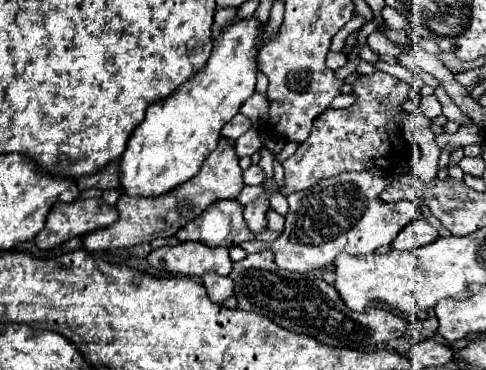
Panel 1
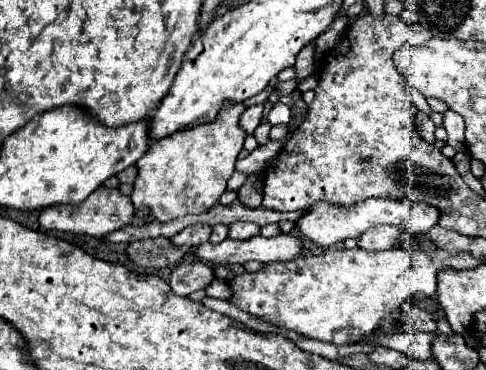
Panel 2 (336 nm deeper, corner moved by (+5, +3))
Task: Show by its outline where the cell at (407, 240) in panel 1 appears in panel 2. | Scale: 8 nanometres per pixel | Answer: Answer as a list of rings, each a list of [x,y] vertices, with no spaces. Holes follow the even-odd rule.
[[[379,225],[375,229],[369,229],[359,237],[359,247],[367,251],[385,251],[395,249],[399,245],[399,239],[403,237],[403,229],[397,225]]]

